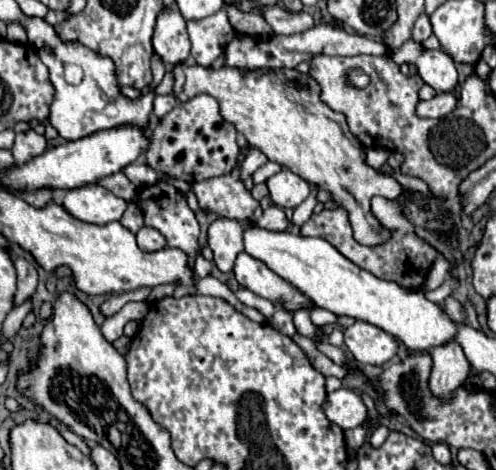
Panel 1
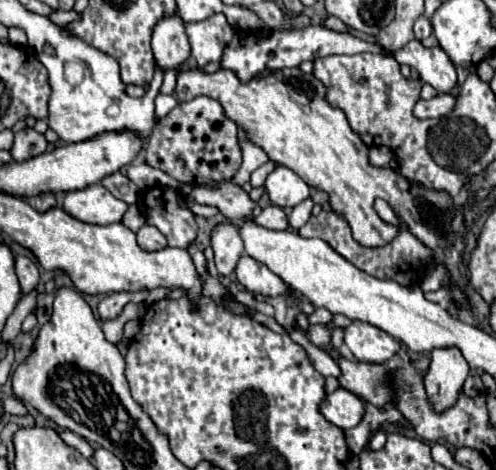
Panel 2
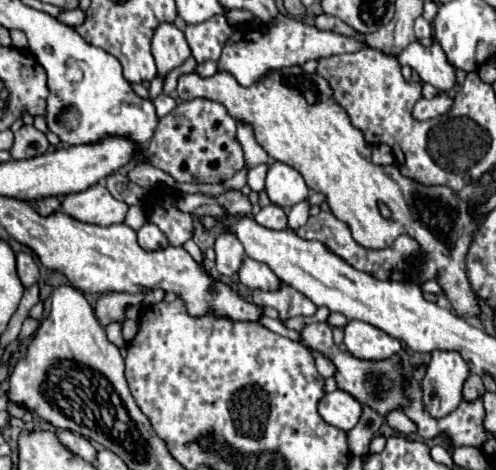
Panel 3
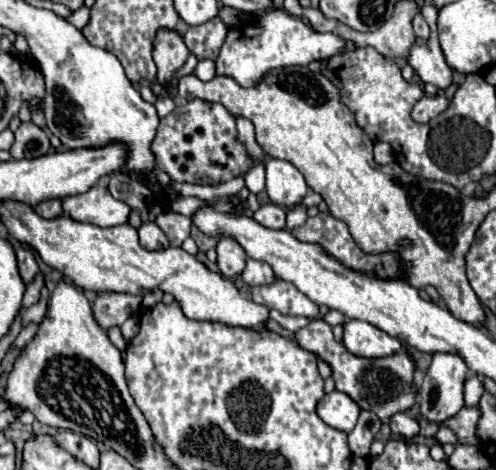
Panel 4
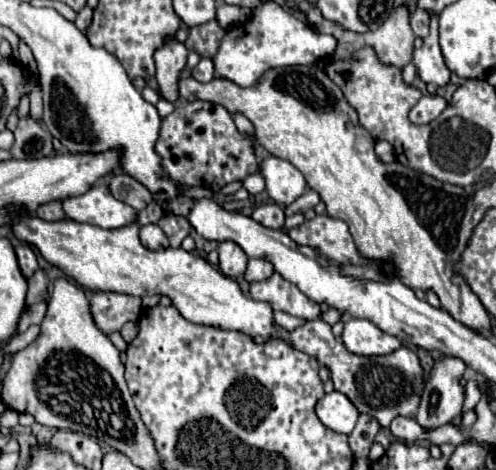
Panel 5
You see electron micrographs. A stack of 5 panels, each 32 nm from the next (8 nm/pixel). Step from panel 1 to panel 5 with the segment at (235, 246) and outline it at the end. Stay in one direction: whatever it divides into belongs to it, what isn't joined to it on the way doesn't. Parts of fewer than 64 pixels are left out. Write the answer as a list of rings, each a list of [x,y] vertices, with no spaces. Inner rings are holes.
[[[224,240],[218,244],[218,256],[220,256],[220,272],[228,278],[238,278],[246,270],[248,256],[244,256],[244,250],[238,244],[232,244],[230,240]]]

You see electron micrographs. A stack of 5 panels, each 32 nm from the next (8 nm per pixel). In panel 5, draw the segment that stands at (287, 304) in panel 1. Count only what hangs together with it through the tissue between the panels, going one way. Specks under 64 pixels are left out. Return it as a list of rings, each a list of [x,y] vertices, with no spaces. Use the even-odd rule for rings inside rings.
[[[252,258],[252,260],[248,260],[248,268],[244,272],[244,278],[246,278],[246,282],[252,284],[256,280],[268,280],[268,276],[272,276],[272,272],[274,272],[274,268],[270,262]]]

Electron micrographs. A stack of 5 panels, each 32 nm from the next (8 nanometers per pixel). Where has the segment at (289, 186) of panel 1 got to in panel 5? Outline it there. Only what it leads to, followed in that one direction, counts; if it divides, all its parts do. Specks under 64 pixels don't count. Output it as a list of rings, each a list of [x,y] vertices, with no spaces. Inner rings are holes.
[[[276,156],[264,158],[260,162],[260,170],[266,180],[268,196],[280,206],[292,204],[306,190],[306,180],[302,172],[282,158],[276,158]]]

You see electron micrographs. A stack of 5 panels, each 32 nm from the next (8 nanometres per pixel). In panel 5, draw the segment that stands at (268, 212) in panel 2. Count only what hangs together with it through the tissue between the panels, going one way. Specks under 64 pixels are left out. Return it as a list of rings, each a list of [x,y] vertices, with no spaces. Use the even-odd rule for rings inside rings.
[[[264,204],[264,206],[258,206],[254,212],[252,212],[252,218],[256,222],[260,222],[262,226],[266,228],[274,228],[274,230],[280,230],[284,226],[284,210],[282,206],[278,204]]]

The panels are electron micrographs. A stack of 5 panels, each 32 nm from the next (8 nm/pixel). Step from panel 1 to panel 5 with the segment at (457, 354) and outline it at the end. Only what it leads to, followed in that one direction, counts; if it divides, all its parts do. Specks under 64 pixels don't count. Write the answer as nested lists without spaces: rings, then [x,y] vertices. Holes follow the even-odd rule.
[[[454,356],[434,360],[432,372],[424,380],[424,392],[418,406],[418,424],[424,428],[440,428],[452,422],[464,404],[464,388],[460,378],[466,364]]]

